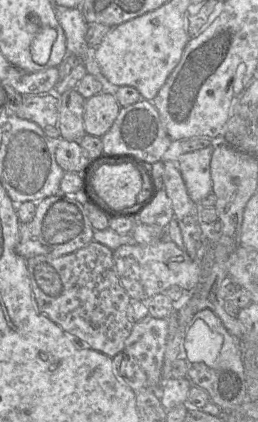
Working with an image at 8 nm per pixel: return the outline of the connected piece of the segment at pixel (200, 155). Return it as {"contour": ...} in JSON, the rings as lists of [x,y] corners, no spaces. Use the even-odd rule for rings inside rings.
{"contour":[[[214,144],[178,156],[177,163],[188,195],[195,203],[212,193],[210,162],[213,150]]]}

